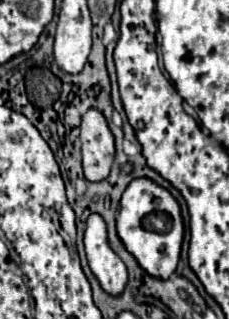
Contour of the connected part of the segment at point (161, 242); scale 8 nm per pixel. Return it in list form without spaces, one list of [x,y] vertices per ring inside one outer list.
[[[133,179],[121,197],[117,235],[147,275],[169,279],[177,269],[183,243],[183,219],[179,203],[167,189],[159,187],[151,179]]]

